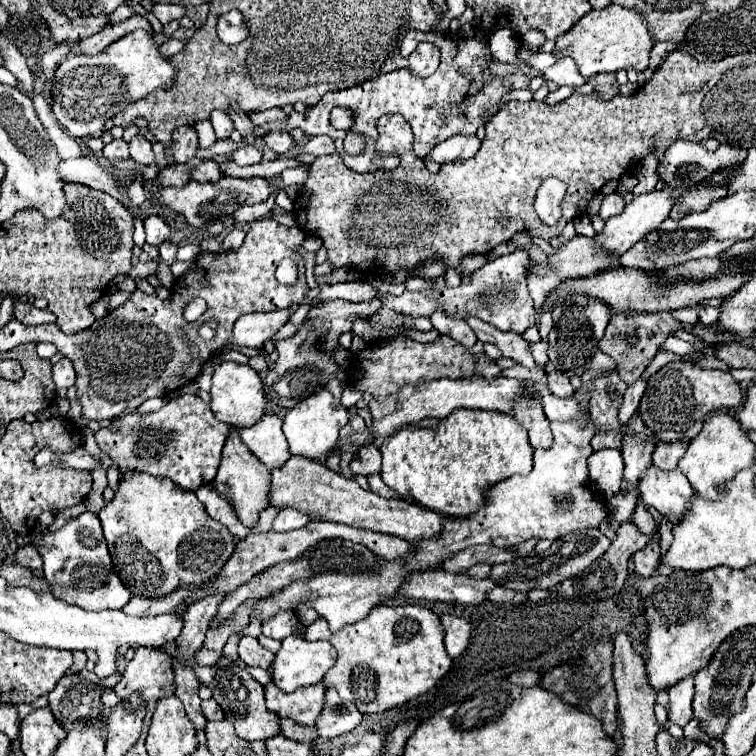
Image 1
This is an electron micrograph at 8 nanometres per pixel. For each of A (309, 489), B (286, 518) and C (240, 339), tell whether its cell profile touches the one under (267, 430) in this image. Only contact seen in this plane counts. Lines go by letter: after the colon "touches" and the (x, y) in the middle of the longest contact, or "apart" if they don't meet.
A: touches (283, 465)
B: apart
C: apart

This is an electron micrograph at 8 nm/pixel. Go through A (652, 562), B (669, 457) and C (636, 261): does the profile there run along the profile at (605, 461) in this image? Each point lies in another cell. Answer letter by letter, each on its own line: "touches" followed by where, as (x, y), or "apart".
A: apart
B: apart
C: apart

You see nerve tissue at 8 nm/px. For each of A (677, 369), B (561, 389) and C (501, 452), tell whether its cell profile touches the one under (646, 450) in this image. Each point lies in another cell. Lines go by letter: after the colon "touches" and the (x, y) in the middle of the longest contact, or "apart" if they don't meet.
A: touches (644, 422)
B: apart
C: apart

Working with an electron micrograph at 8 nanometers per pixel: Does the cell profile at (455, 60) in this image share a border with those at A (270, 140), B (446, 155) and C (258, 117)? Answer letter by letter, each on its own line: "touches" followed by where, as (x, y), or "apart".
A: touches (274, 130)
B: touches (448, 138)
C: touches (272, 121)

